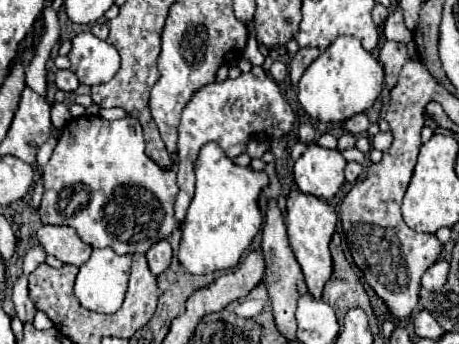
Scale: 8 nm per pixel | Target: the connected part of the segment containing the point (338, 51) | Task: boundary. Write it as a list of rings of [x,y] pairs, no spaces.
[[[339,36],[305,70],[299,80],[299,102],[317,122],[343,122],[371,108],[383,88],[383,66],[353,36]]]

